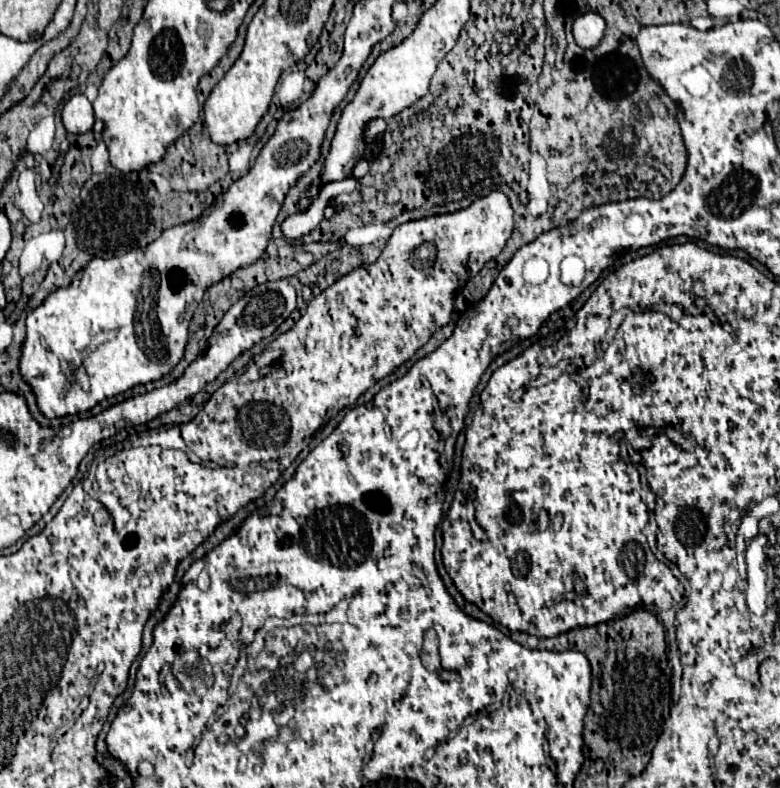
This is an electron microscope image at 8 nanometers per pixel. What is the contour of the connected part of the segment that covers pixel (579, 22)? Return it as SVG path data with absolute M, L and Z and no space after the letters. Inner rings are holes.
M588 12L576 18L572 32L580 48L596 48L604 36L604 28L606 28L606 22L598 14Z

